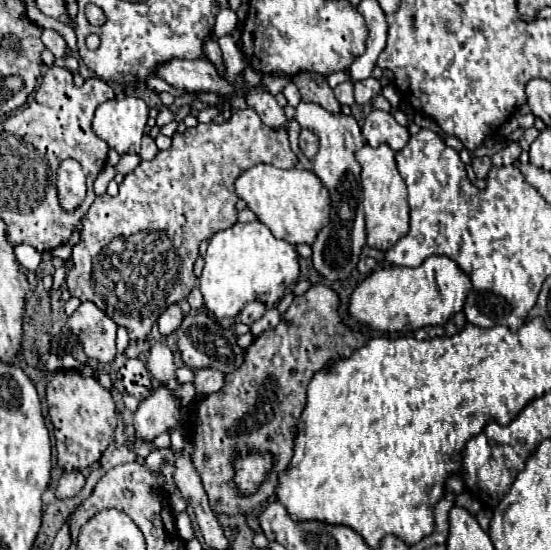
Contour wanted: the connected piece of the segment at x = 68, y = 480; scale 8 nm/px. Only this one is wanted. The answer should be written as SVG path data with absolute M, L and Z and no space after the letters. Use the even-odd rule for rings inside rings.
M81 472L63 474L59 484L57 484L57 496L59 498L71 498L71 496L79 494L83 486L85 486L85 476Z

